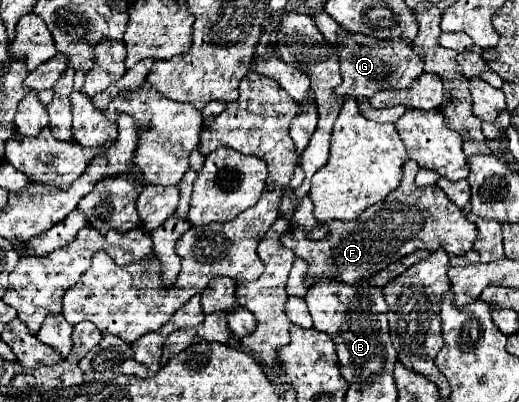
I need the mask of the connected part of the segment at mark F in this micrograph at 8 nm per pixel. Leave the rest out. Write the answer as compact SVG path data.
M415 160L405 162L403 180L385 202L367 208L357 220L329 222L329 236L325 240L305 238L297 228L289 228L281 242L295 252L295 256L309 262L311 282L319 276L339 278L345 284L357 284L361 278L371 278L387 264L399 260L399 256L411 254L413 250L437 250L443 248L449 254L465 254L477 240L477 226L465 218L463 210L457 208L437 186L415 186L413 172L419 168Z

